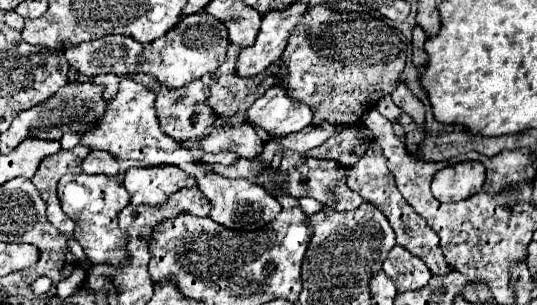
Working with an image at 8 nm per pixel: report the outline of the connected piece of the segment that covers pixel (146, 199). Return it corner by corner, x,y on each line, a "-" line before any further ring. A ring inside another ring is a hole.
149,165
149,167
131,167
125,173
123,185
130,194
131,205
161,205
175,191
183,187
193,187
195,179
175,165

